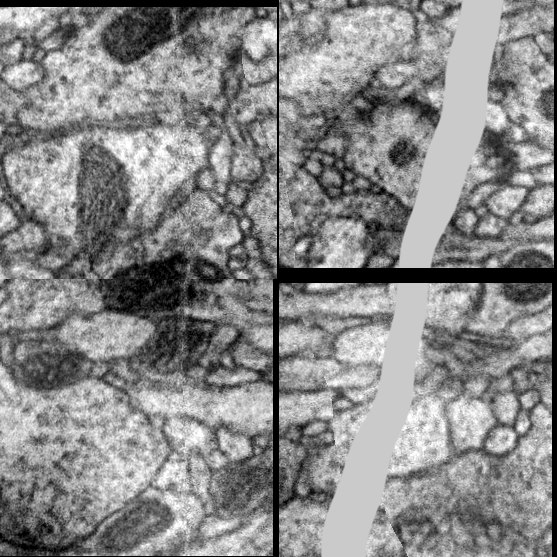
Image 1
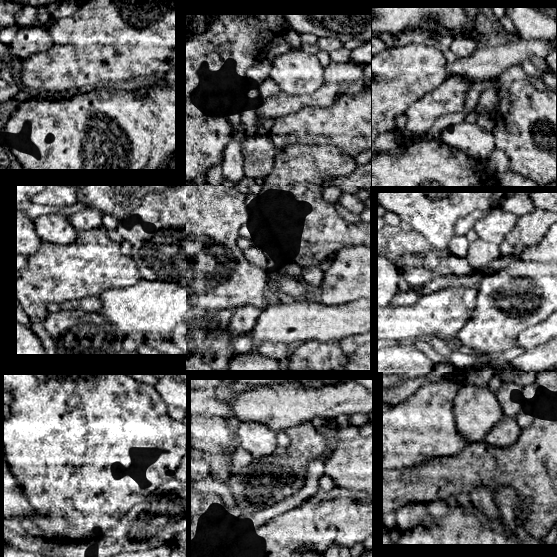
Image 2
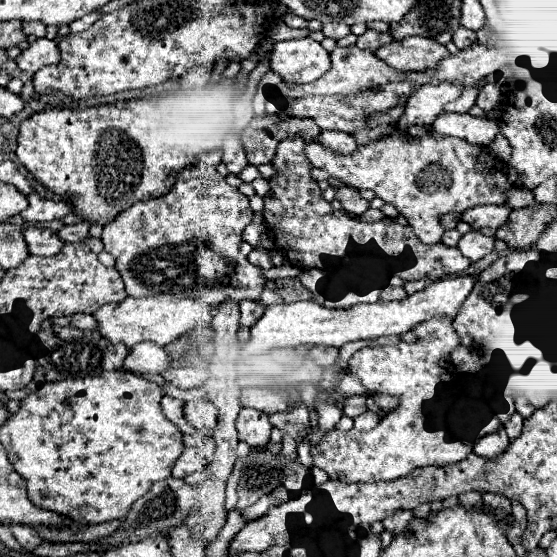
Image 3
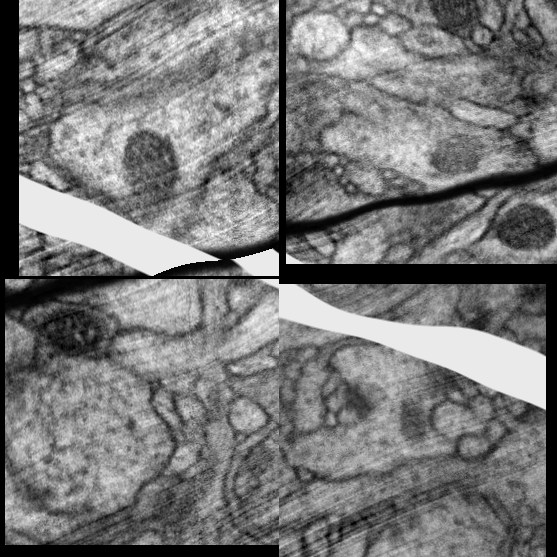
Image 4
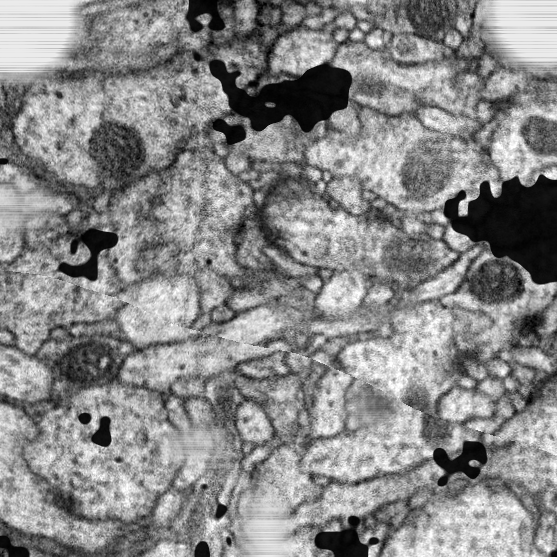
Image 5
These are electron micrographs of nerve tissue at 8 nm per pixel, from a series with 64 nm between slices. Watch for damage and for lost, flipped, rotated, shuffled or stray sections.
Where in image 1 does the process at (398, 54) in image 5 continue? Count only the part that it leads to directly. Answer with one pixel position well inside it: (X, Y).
(355, 40)

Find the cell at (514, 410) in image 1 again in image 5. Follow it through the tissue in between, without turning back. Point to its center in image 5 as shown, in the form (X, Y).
(494, 386)

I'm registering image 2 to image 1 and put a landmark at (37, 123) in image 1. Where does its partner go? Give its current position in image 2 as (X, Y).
(45, 89)

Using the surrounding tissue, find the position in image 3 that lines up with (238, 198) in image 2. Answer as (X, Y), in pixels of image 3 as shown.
(240, 200)

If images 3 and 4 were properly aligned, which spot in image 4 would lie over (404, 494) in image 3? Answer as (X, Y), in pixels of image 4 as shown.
(388, 492)

